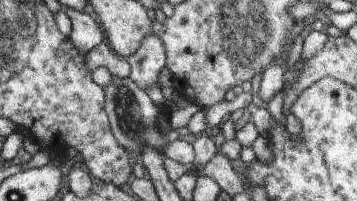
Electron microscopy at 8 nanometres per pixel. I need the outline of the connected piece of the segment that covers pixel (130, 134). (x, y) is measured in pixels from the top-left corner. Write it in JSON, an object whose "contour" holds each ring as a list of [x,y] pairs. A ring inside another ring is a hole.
{"contour":[[[112,75],[113,80],[109,85],[102,87],[103,93],[105,93],[105,113],[108,117],[109,127],[117,145],[121,149],[125,149],[127,153],[134,159],[139,159],[143,147],[153,147],[157,153],[163,158],[163,147],[167,141],[163,138],[165,133],[161,133],[157,127],[155,127],[155,121],[159,117],[159,111],[149,99],[149,95],[142,89],[139,89],[128,77],[121,79],[121,77],[115,77]]]}

